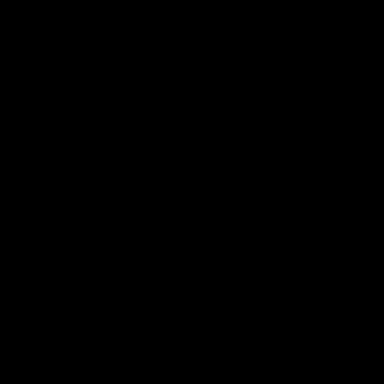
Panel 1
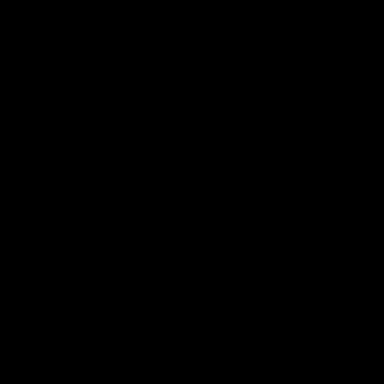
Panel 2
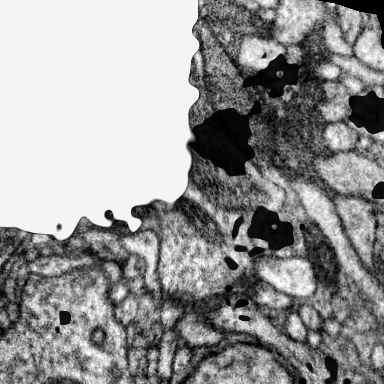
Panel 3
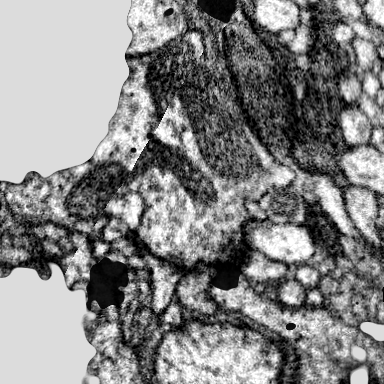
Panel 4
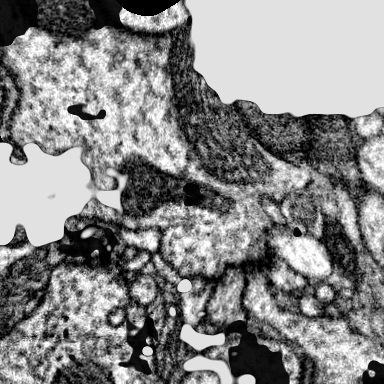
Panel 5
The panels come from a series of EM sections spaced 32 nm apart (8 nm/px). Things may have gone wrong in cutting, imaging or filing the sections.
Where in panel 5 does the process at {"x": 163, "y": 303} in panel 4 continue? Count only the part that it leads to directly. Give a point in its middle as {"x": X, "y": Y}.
{"x": 195, "y": 294}

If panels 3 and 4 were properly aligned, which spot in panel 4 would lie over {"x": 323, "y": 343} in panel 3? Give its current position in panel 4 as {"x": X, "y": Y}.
{"x": 325, "y": 301}

